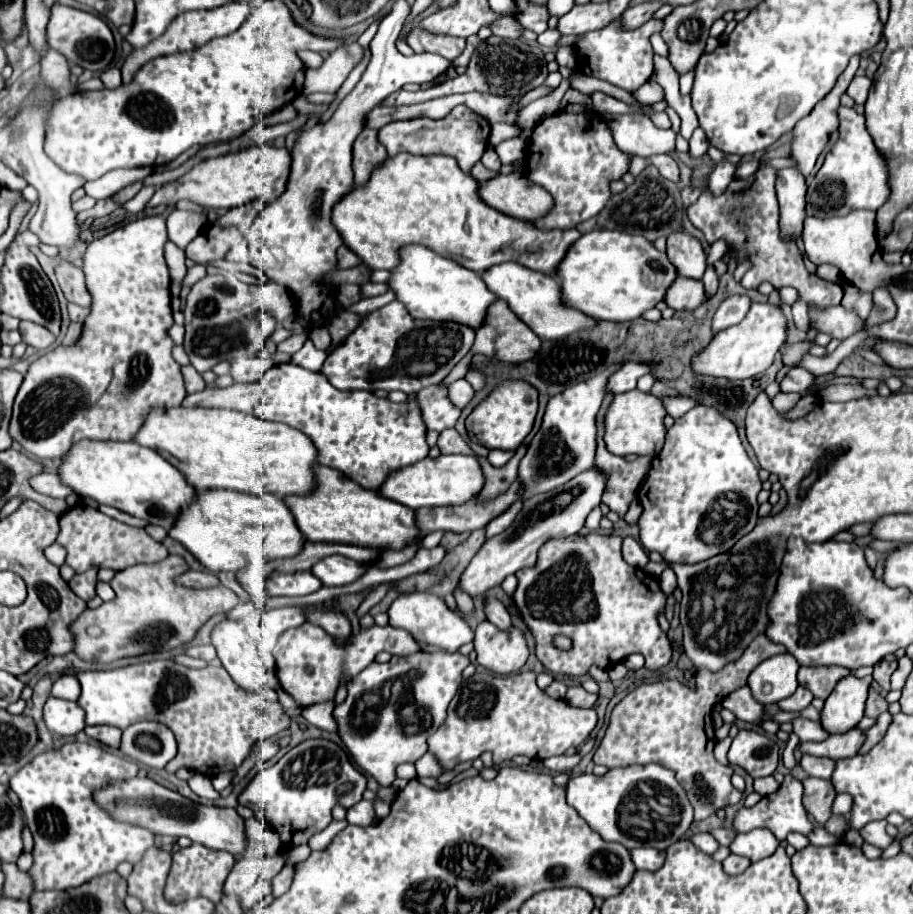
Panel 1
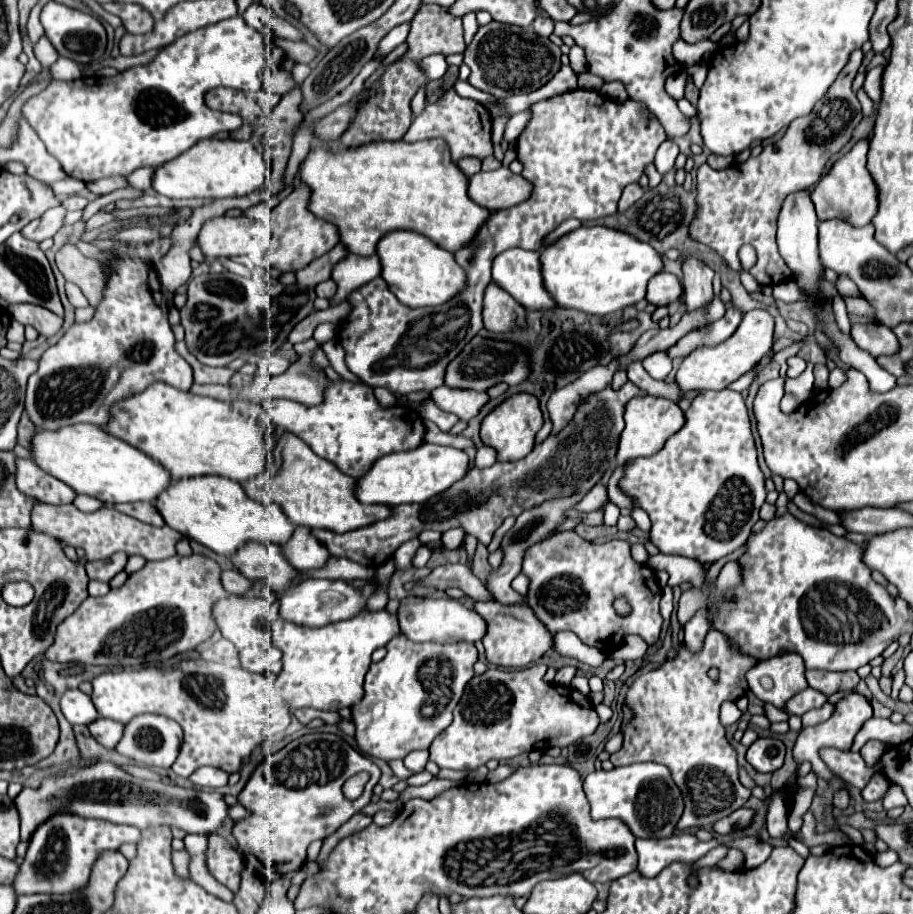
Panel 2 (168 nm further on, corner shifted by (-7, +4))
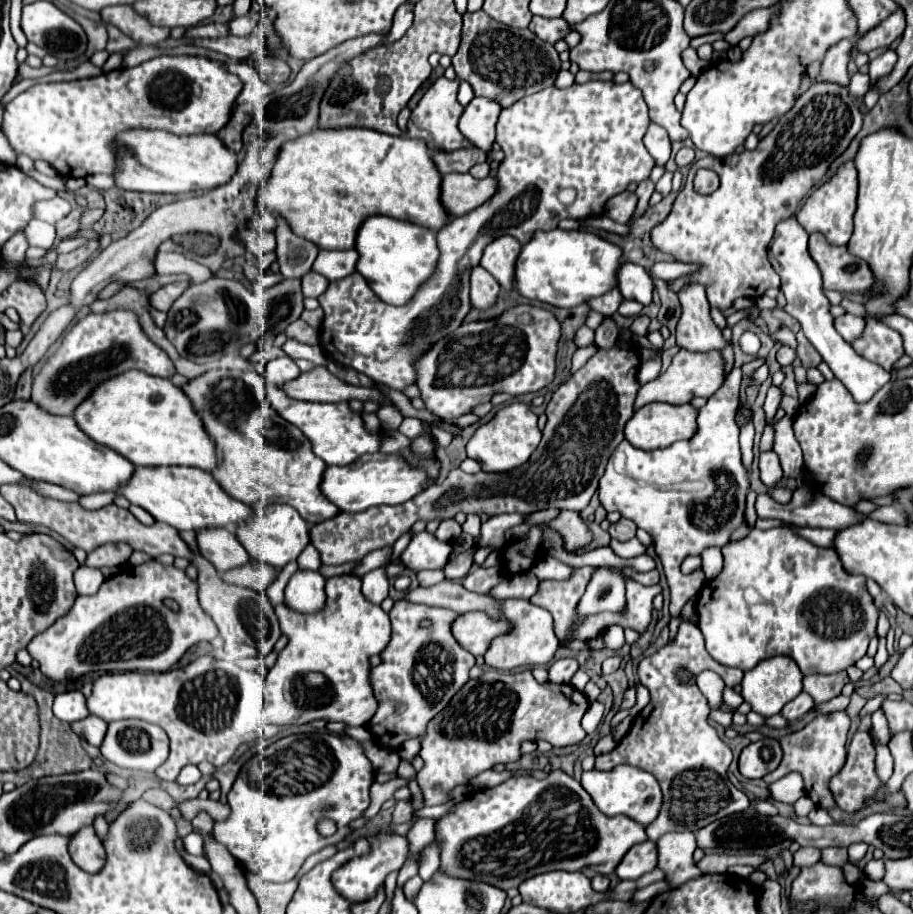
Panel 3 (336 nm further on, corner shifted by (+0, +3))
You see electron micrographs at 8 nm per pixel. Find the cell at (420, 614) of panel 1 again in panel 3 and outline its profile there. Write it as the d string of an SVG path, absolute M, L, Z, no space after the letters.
M478 611L462 613L452 623L452 635L466 651L472 655L484 655L490 641L502 633L506 633L510 627L504 619L490 619Z

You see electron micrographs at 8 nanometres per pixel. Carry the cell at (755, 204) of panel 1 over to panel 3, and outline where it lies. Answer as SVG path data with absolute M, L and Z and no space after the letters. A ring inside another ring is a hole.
M812 63L808 67L808 73L812 77L812 85L796 99L796 105L778 121L778 125L768 133L764 139L760 139L758 147L754 151L744 151L740 155L732 153L724 159L720 157L704 157L700 161L694 161L686 179L684 189L678 193L672 213L666 217L666 223L660 223L652 231L652 243L670 255L676 257L676 261L684 263L700 263L704 265L700 273L694 273L692 277L682 277L676 281L670 281L670 289L678 291L686 281L696 281L706 287L706 295L712 307L718 307L726 311L734 299L738 297L750 297L758 299L766 293L770 287L780 287L778 273L768 261L768 243L774 235L774 227L780 219L786 219L796 213L798 203L806 197L806 193L824 177L830 163L850 145L854 135L862 127L862 113L858 111L858 105L848 93L848 87L842 87L838 83L830 81L816 81L820 73L820 63ZM700 167L712 169L720 177L720 187L710 195L700 195L694 191L694 175Z

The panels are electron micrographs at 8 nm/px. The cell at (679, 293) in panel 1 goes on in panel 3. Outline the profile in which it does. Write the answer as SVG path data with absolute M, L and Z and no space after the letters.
M624 263L622 273L618 273L618 289L626 299L636 299L642 305L650 305L654 281L642 265Z

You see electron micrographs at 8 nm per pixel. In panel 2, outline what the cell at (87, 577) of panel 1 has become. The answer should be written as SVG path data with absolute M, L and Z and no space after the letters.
M113 554L111 558L105 558L101 562L87 562L85 568L87 568L89 578L109 582L117 572L125 568L127 560L129 560L129 554Z

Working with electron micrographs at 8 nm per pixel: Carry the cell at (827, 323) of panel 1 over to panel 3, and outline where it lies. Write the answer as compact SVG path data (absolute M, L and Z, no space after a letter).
M820 233L810 235L810 255L818 263L824 287L834 291L866 291L874 283L870 265L852 255L848 247L836 247Z

